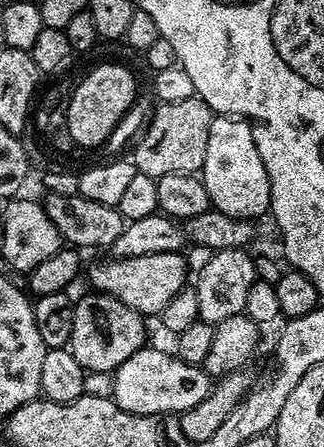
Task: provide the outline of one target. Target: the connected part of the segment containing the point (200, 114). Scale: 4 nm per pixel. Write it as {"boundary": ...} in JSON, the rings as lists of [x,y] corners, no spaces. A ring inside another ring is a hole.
{"boundary":[[[184,98],[184,102],[159,103],[146,133],[138,140],[132,159],[137,172],[148,174],[153,180],[164,174],[198,174],[208,154],[208,126],[212,119],[210,107],[198,99]]]}

